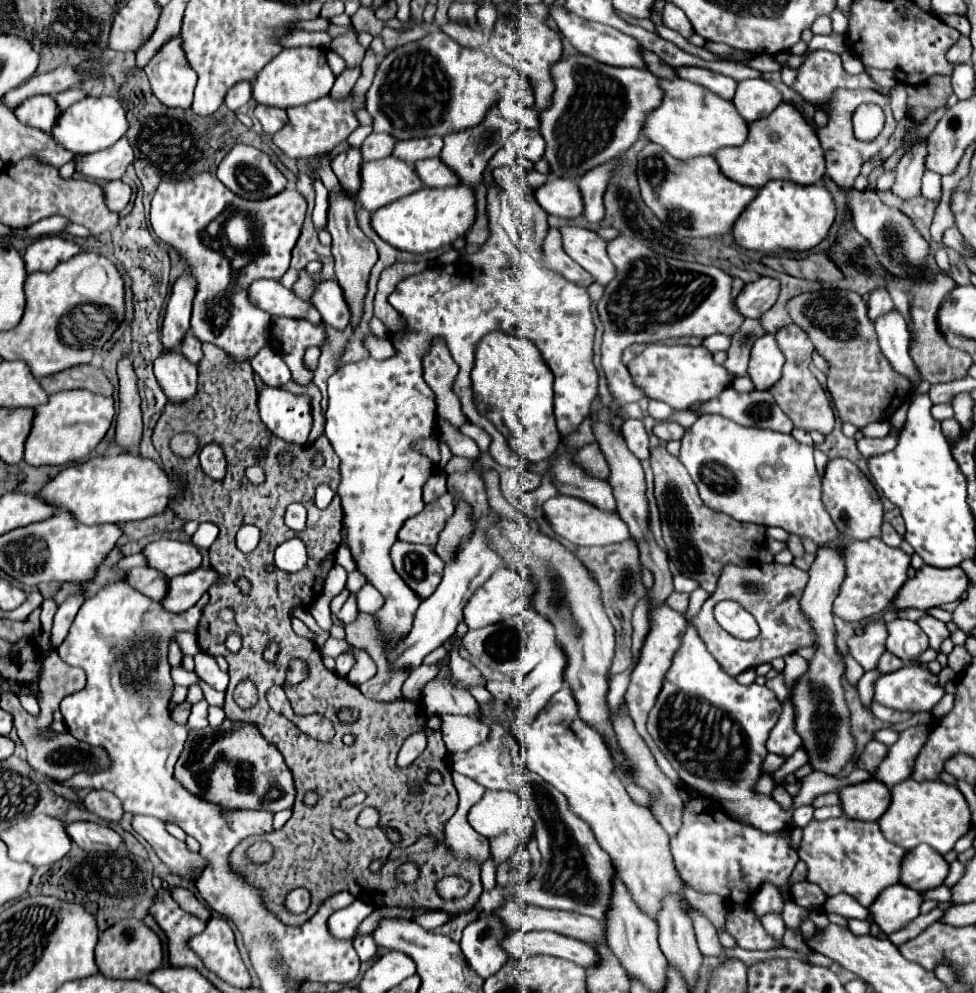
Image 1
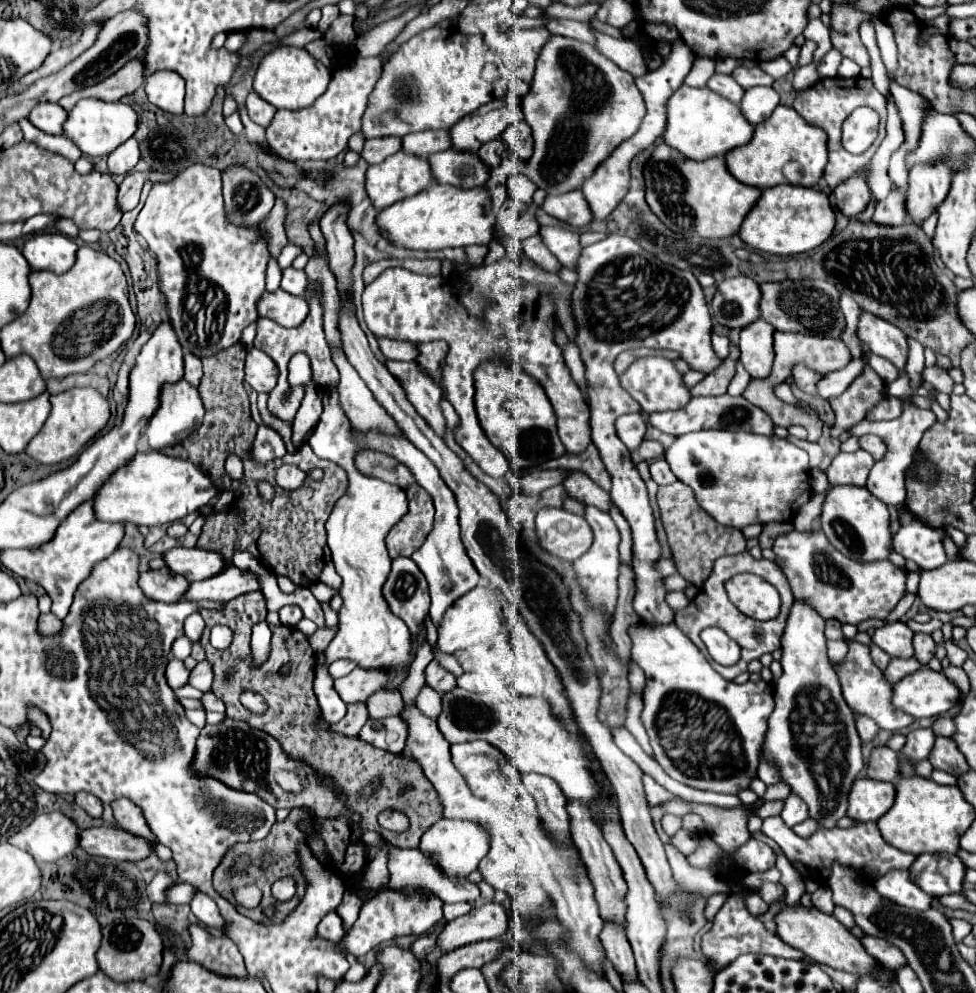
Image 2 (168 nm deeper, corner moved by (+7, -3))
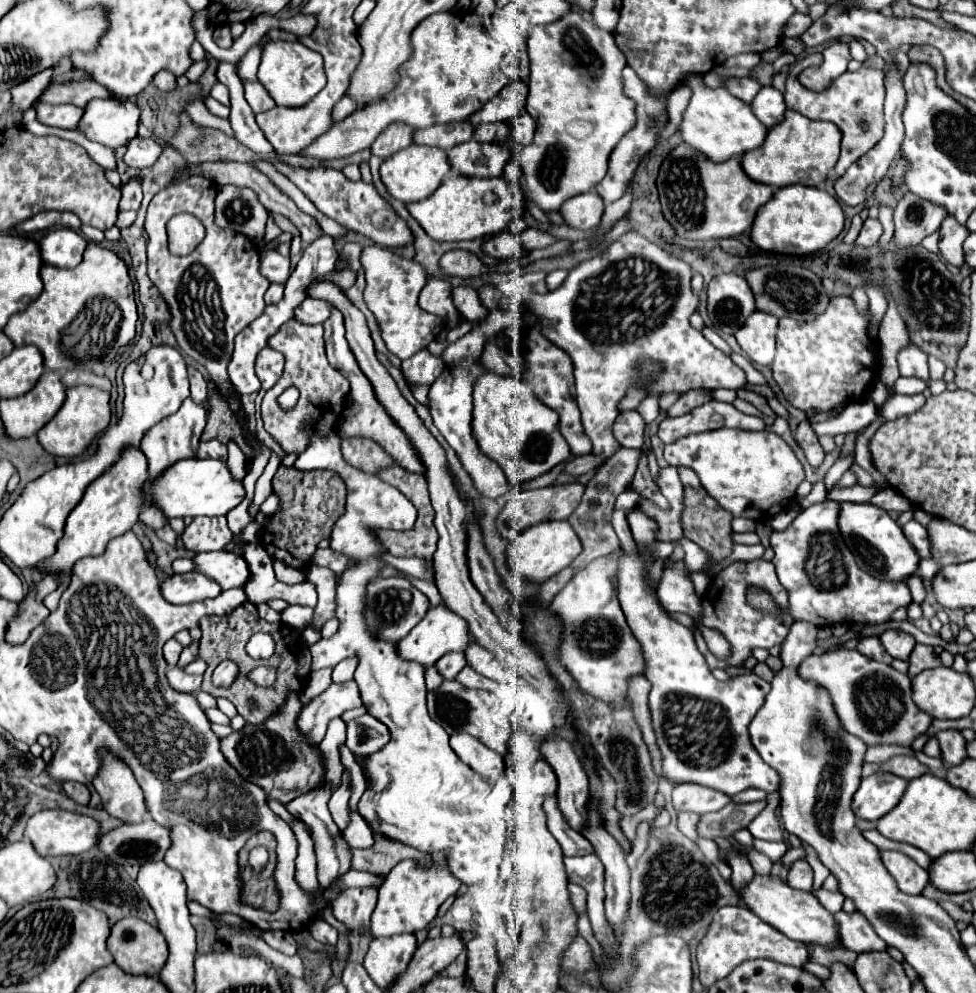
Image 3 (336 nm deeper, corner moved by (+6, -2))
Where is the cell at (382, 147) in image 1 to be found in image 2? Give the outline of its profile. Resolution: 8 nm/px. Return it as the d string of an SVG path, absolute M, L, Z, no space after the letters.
M380 137L380 139L368 139L364 143L362 159L366 159L370 165L382 163L386 157L398 153L402 149L400 137Z

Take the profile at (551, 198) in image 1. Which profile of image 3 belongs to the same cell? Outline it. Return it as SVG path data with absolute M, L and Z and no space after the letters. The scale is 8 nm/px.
M597 192L579 194L575 198L569 198L559 214L563 216L565 224L577 230L595 230L599 226L599 220L603 216L603 200L597 196Z

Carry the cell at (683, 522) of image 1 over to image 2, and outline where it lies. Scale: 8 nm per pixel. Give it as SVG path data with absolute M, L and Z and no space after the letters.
M676 481L668 487L658 489L658 505L660 505L660 517L668 535L668 545L674 555L678 573L694 583L696 587L702 585L702 581L708 579L712 565L722 555L736 555L746 551L746 537L740 533L740 529L724 527L718 521L714 521L696 501L692 489L684 485L682 481Z

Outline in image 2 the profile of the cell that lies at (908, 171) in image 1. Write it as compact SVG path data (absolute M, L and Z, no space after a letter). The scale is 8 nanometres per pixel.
M896 189L890 191L890 195L884 201L878 201L876 211L872 215L872 221L876 225L886 227L898 227L906 223L906 211L904 211L904 195Z

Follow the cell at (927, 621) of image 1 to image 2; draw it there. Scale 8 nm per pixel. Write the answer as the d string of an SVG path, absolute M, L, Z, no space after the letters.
M916 633L914 635L914 657L918 659L920 665L928 665L928 661L934 657L936 643L930 635L926 633Z

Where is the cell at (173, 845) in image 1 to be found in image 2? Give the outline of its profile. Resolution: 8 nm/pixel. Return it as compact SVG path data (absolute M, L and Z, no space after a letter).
M130 799L112 801L112 811L114 811L116 823L118 823L122 829L126 829L126 831L130 831L130 833L134 833L134 835L138 835L138 837L146 837L146 839L150 839L152 843L156 843L156 837L154 837L152 831L148 829L148 823L146 823L142 811L140 811L138 805L134 805Z

